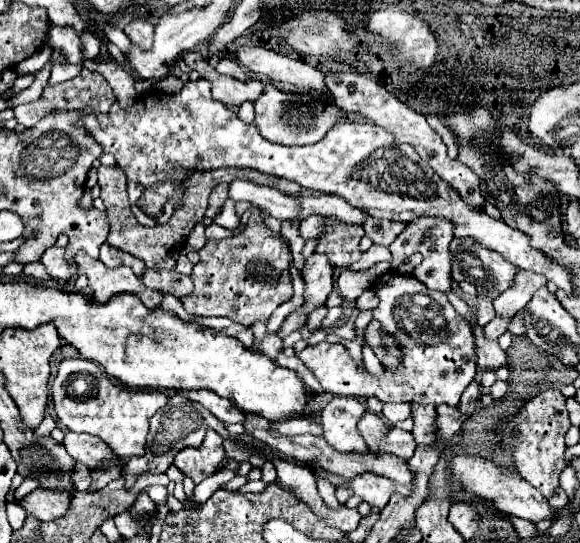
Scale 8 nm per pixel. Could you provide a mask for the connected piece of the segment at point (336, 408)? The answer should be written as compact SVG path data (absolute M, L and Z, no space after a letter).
M332 398L322 410L324 440L338 452L368 454L368 446L356 428L364 412L366 408L360 400Z

